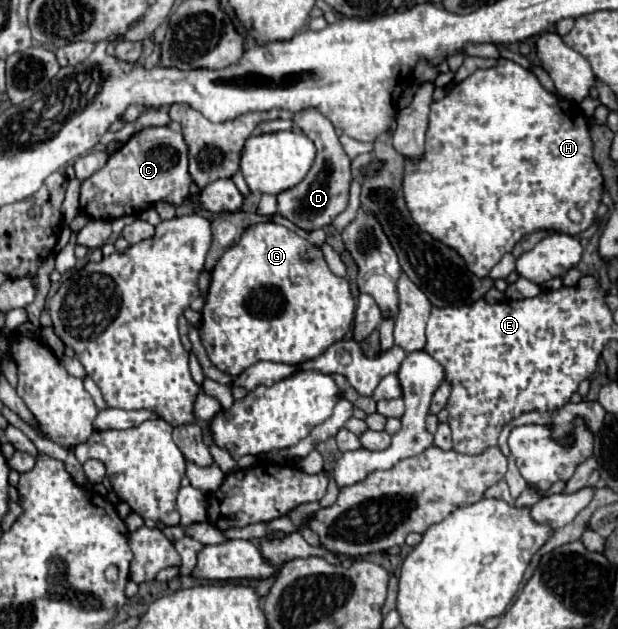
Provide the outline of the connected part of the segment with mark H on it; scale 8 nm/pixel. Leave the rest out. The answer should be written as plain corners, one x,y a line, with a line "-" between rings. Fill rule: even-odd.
498,60
498,66
494,68
486,68
486,70
476,70
472,76
468,76
464,82
456,84
440,102
432,104
430,110
430,126
428,126
428,136
426,136
426,152
424,158
418,164
412,164
410,160
406,160
406,172
404,172
404,198
408,204
408,210
412,214
412,218
416,220
416,224
428,232
430,236
436,236
436,240
448,244
450,248
456,248
456,252
460,252
460,256
464,256
468,270
474,272
476,276
484,278
490,274
492,266
500,262
500,258
510,252
516,242
536,230
556,230
556,232
564,232
570,236
576,236
584,230
590,228
590,224
594,222
594,214
596,208
600,206
600,198
602,198
602,174
598,164
592,158
592,140
590,140
590,132
588,132
588,124
586,118
580,114
578,104
566,102
564,98
550,94
542,88
542,84
538,82
538,78
518,66
512,60
-
576,208
582,214
580,222
572,222
568,218
568,212

